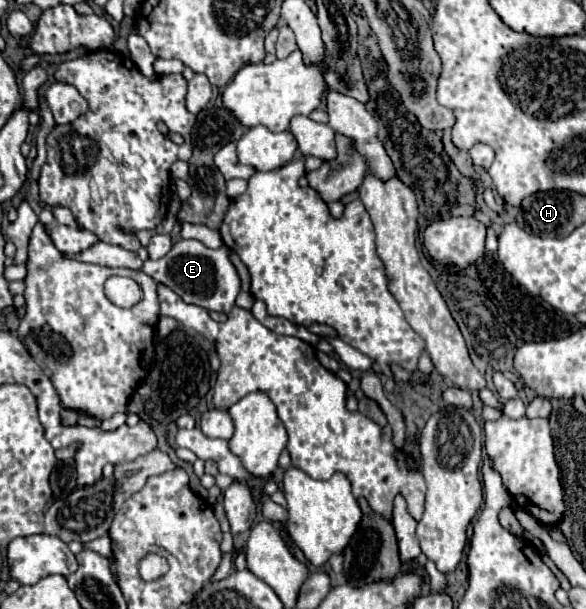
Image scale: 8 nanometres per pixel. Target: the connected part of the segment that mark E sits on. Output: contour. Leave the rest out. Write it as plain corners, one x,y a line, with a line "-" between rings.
194,239
178,241
162,259
146,259
142,263
142,271
156,283
166,285
176,295
180,295
184,303
204,307
206,311
228,313
240,293
240,277
236,267
230,263
230,249
226,245
220,249
210,249

